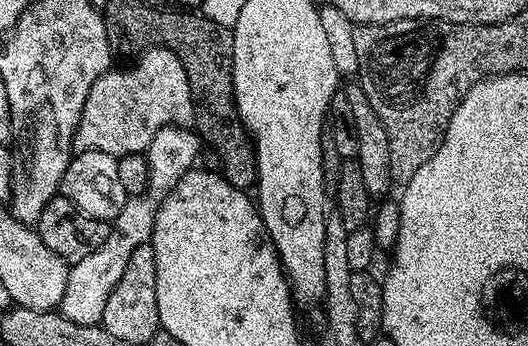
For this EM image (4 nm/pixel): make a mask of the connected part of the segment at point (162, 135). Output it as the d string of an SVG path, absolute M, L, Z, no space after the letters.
M167 126L158 130L158 136L150 140L146 151L148 160L148 184L146 192L129 196L126 204L122 204L122 212L111 223L106 244L90 256L71 263L66 280L66 292L58 307L59 314L74 324L95 326L103 323L106 312L106 300L110 300L110 292L122 280L122 272L126 272L126 264L130 264L130 256L134 248L142 248L152 241L154 220L156 219L157 200L165 194L171 194L172 189L182 180L185 172L197 165L196 157L200 154L202 139L195 129L182 126Z

